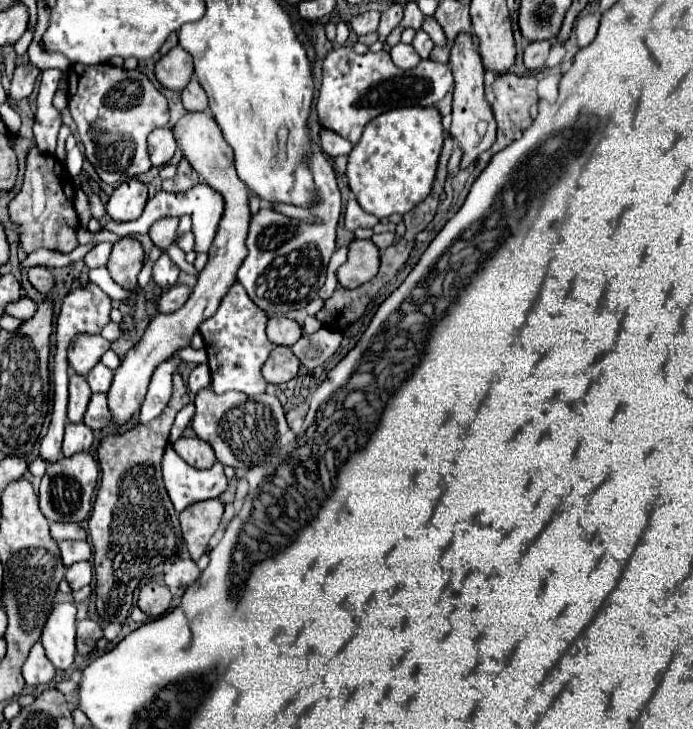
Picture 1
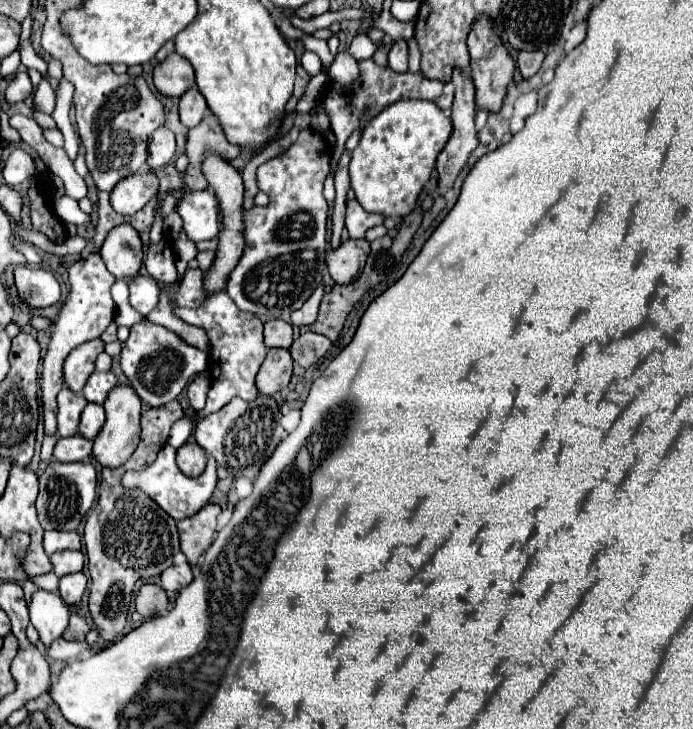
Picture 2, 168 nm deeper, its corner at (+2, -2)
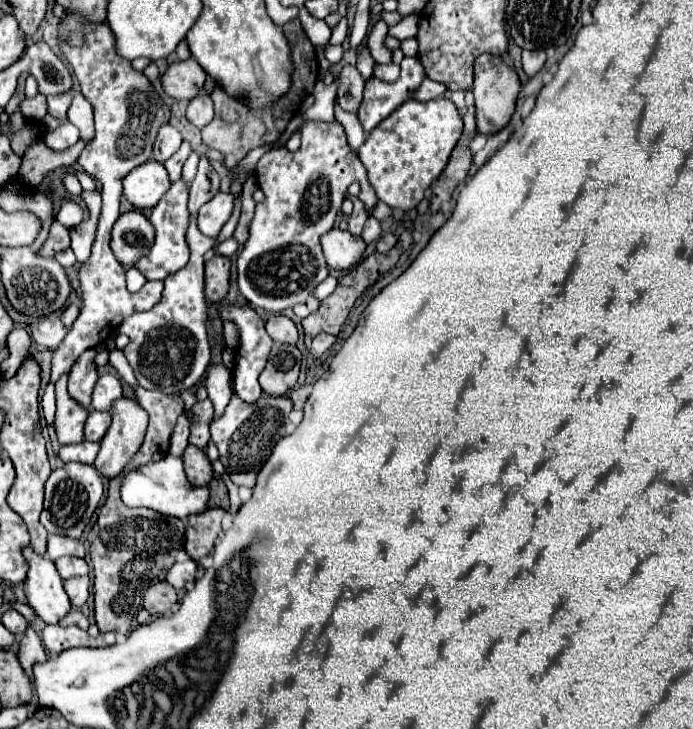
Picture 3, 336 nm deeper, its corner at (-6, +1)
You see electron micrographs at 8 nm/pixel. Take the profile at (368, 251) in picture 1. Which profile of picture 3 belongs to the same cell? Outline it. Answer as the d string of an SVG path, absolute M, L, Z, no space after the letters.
M332 229L322 237L322 249L330 269L348 271L362 261L366 243L362 237L354 237L348 231Z

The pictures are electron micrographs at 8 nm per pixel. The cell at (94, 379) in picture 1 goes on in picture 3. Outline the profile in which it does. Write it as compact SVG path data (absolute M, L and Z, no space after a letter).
M104 373L100 375L94 393L92 393L92 409L96 411L110 411L112 401L122 395L122 381L116 375Z

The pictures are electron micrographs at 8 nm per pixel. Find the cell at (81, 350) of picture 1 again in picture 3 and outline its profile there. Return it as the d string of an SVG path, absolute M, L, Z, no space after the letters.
M96 349L84 351L68 373L68 393L76 401L80 401L80 405L84 405L84 407L90 407L90 395L92 395L94 383L98 381L94 357L96 357Z

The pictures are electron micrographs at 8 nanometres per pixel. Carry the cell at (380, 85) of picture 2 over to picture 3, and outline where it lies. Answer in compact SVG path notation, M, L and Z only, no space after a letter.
M426 77L426 79L420 83L420 87L414 91L414 99L418 99L418 101L430 101L430 99L442 97L444 91L446 91L444 85L440 85L440 83L436 83L436 81L432 81L432 79Z

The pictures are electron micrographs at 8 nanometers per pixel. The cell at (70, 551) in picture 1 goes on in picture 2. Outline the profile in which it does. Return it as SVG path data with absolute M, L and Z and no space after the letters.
M56 552L50 556L54 574L58 578L66 576L66 574L74 574L80 572L84 566L84 554L82 552Z

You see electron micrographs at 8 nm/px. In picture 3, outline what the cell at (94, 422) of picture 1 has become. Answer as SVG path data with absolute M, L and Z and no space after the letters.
M90 411L84 427L84 437L86 441L100 441L104 433L110 427L110 413L100 413L100 411Z

